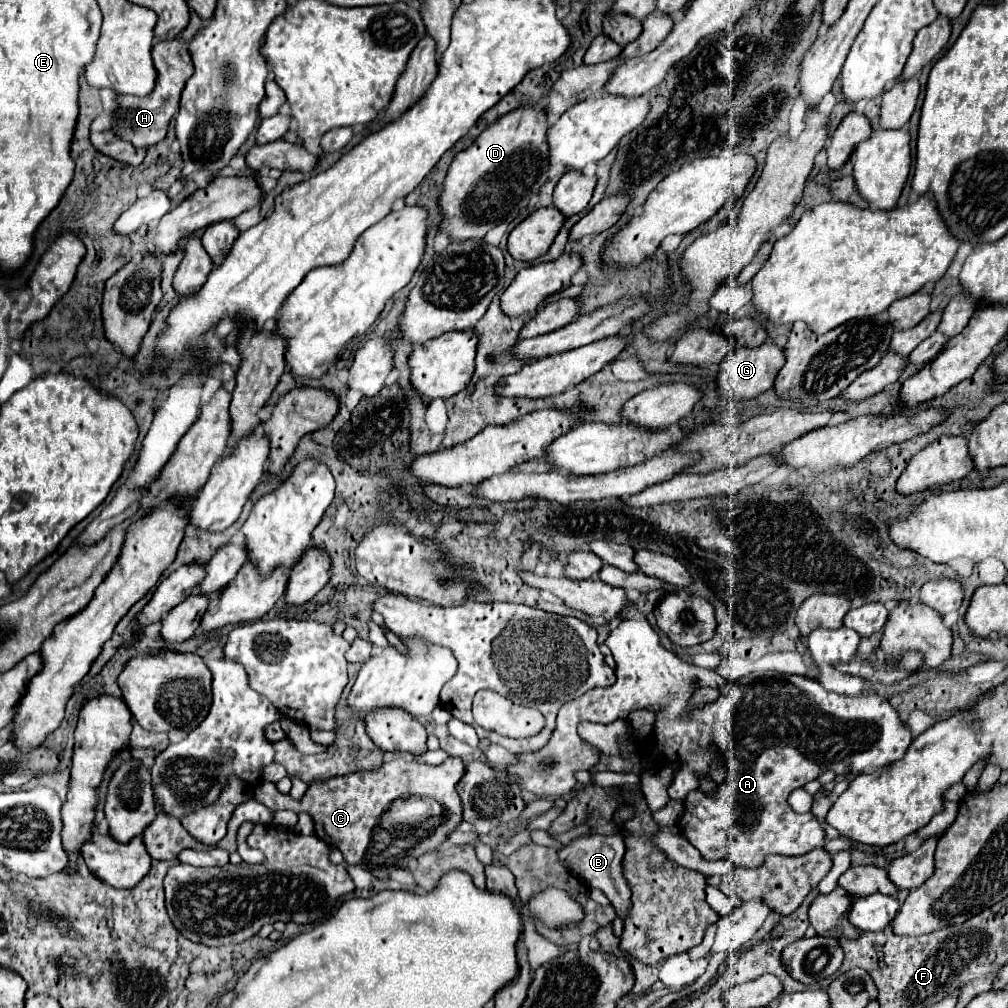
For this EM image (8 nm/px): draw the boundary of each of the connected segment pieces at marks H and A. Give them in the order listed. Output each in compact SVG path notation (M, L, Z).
M182 38L156 42L152 48L152 58L154 58L154 66L158 70L156 88L144 98L118 96L122 106L120 106L116 122L112 126L112 130L116 130L116 134L122 136L124 140L132 142L134 146L146 146L146 148L152 144L158 144L166 136L168 124L170 124L172 116L178 112L180 92L182 92L186 80L194 74L194 66L192 66L192 60L188 54L188 42Z
M756 670L728 686L726 696L732 702L730 718L716 720L712 730L712 740L724 758L726 782L720 784L712 796L702 794L700 790L690 792L684 800L686 810L680 818L680 830L706 860L724 858L736 866L754 868L760 866L768 854L798 856L814 850L824 842L824 830L812 812L796 814L786 802L788 794L814 780L824 770L842 776L856 776L896 762L906 754L912 738L896 710L878 694L840 696L824 690L818 682L806 676L784 676Z

